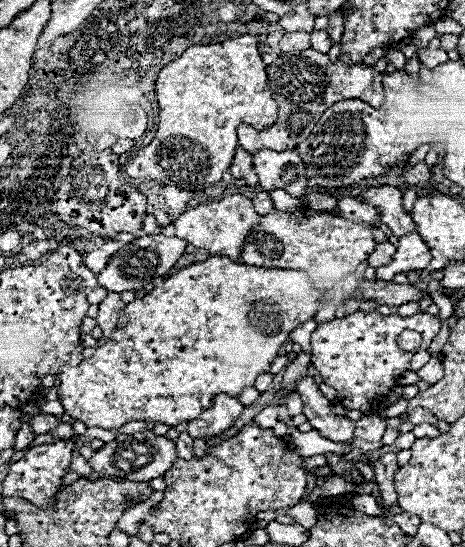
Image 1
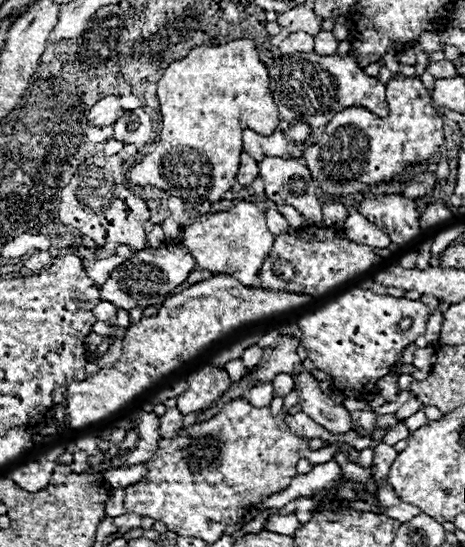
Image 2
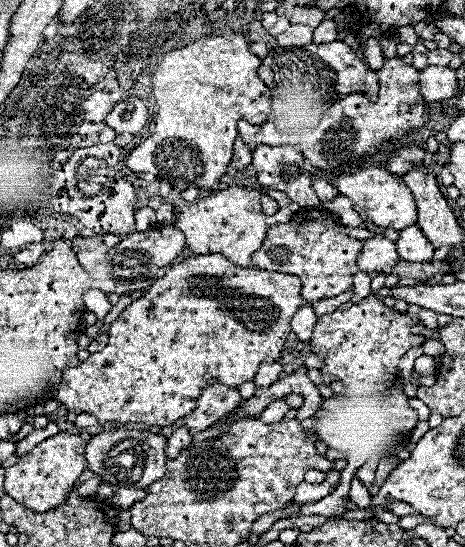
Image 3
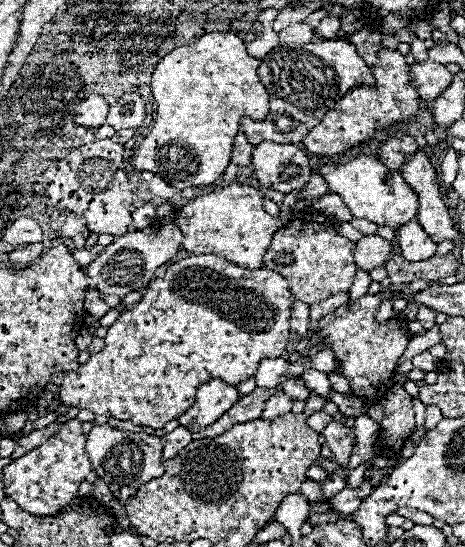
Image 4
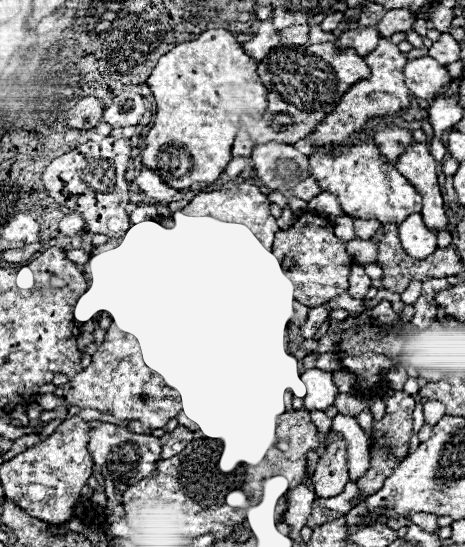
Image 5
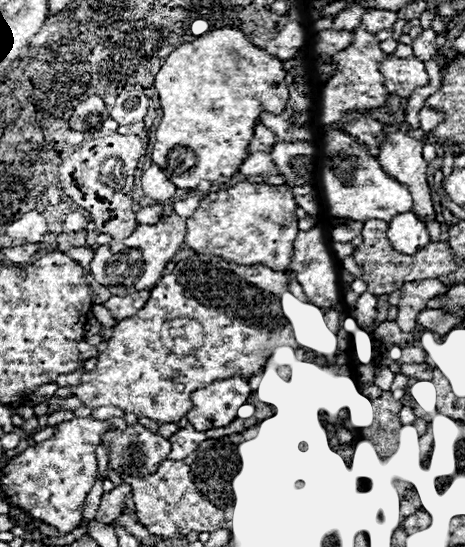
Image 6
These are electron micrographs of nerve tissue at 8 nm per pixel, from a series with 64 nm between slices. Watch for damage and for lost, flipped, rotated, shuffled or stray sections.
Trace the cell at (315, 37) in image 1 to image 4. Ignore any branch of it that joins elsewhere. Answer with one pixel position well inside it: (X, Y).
(328, 29)

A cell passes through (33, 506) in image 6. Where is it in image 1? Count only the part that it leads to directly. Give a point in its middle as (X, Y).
(37, 478)

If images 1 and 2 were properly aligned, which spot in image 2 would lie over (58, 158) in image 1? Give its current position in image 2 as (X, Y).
(62, 166)

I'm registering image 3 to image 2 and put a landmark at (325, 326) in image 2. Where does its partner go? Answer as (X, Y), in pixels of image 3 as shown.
(335, 346)

